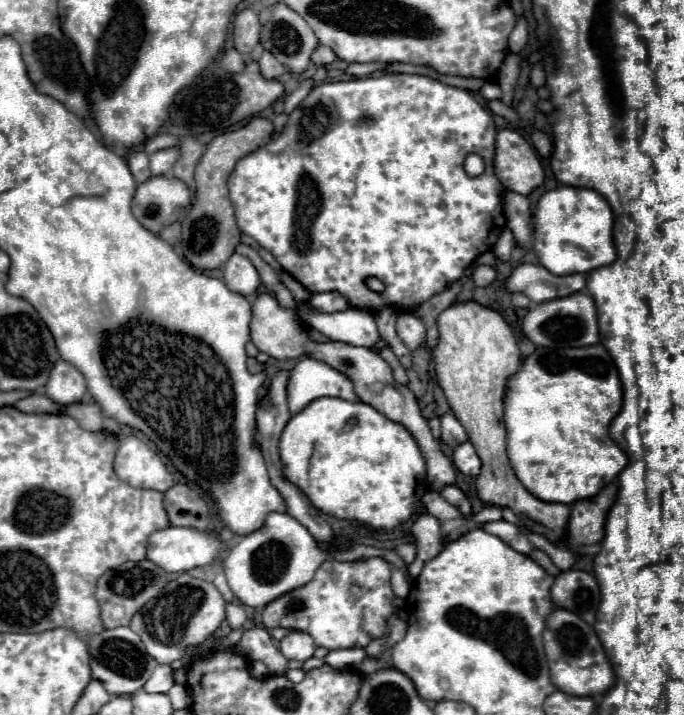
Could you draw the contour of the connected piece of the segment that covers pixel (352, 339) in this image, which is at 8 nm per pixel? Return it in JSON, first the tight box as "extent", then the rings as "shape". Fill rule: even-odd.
{"extent":[296,304,380,348],"shape":[[[302,304],[296,308],[296,314],[304,318],[308,330],[318,330],[338,342],[370,348],[380,340],[374,318],[366,310],[350,308],[336,314],[320,314],[318,310],[312,310],[312,306]]]}

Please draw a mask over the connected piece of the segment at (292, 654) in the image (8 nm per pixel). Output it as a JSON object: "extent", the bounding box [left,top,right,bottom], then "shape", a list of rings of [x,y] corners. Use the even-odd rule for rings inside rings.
{"extent":[280,632,316,662],"shape":[[[292,632],[286,638],[280,640],[280,652],[288,658],[288,660],[298,660],[304,662],[308,658],[312,658],[316,646],[314,640],[310,638],[310,634],[306,632]]]}

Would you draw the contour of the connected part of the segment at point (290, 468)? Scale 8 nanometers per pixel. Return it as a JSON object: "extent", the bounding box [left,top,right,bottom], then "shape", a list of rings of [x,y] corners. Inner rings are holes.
{"extent":[280,398,426,530],"shape":[[[318,398],[314,402],[310,402],[300,414],[294,414],[290,418],[290,422],[286,424],[282,436],[280,436],[280,460],[282,460],[282,470],[284,470],[284,476],[296,484],[308,498],[310,502],[324,514],[330,514],[330,516],[336,516],[336,518],[348,518],[348,520],[360,520],[360,522],[366,522],[374,528],[384,528],[384,530],[392,530],[396,526],[400,526],[402,522],[406,522],[414,512],[416,512],[416,506],[418,506],[418,494],[416,494],[416,488],[418,484],[424,486],[424,474],[426,474],[426,464],[424,464],[424,458],[418,450],[418,444],[414,440],[414,436],[402,426],[402,424],[396,424],[392,420],[388,420],[384,414],[380,414],[378,410],[374,410],[372,406],[364,404],[364,402],[348,402],[348,400],[342,400],[342,398]]]}

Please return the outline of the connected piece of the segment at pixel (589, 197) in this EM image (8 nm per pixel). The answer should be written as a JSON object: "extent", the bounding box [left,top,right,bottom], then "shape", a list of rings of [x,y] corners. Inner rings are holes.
{"extent":[534,186,616,274],"shape":[[[560,186],[546,192],[536,206],[536,224],[534,224],[534,250],[538,252],[540,264],[552,274],[586,274],[594,268],[606,266],[616,260],[616,250],[612,242],[612,210],[608,202],[588,188]]]}

